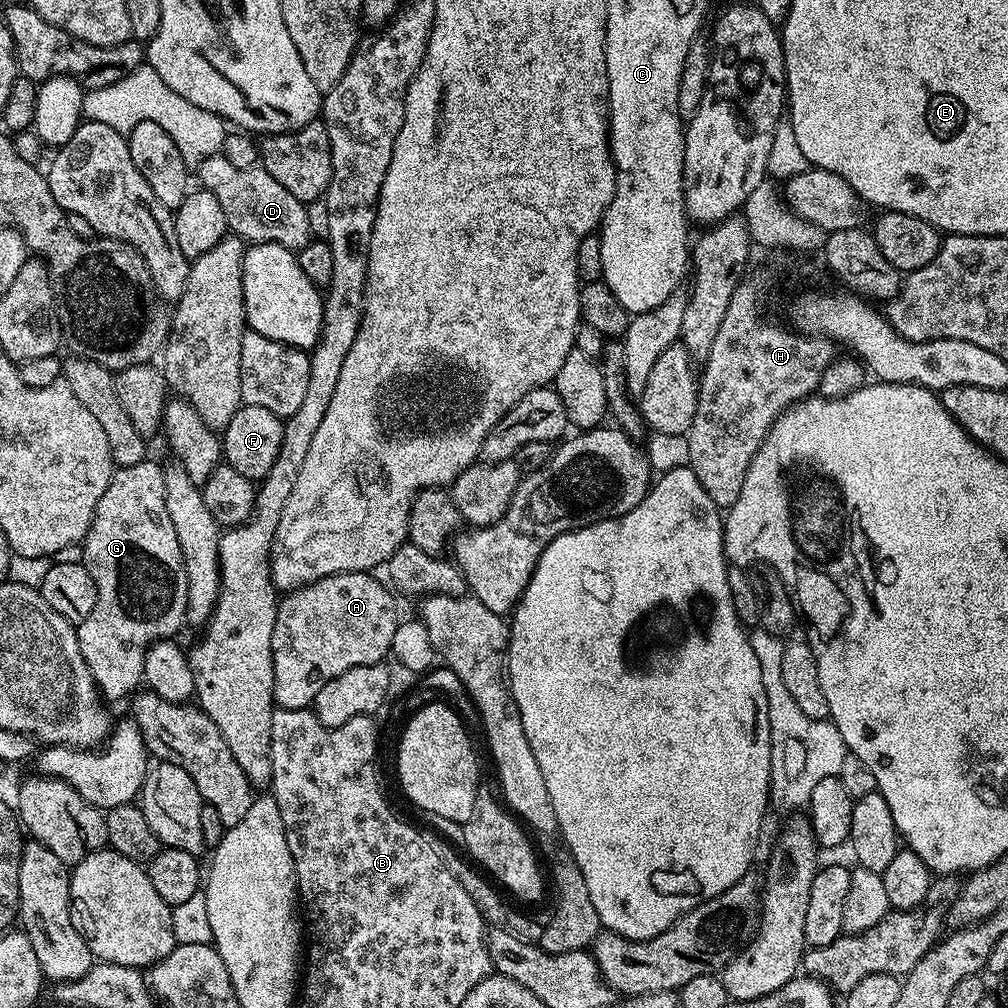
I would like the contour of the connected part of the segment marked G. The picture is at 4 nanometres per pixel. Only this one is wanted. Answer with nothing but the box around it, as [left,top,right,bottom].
[75,458,186,702]

